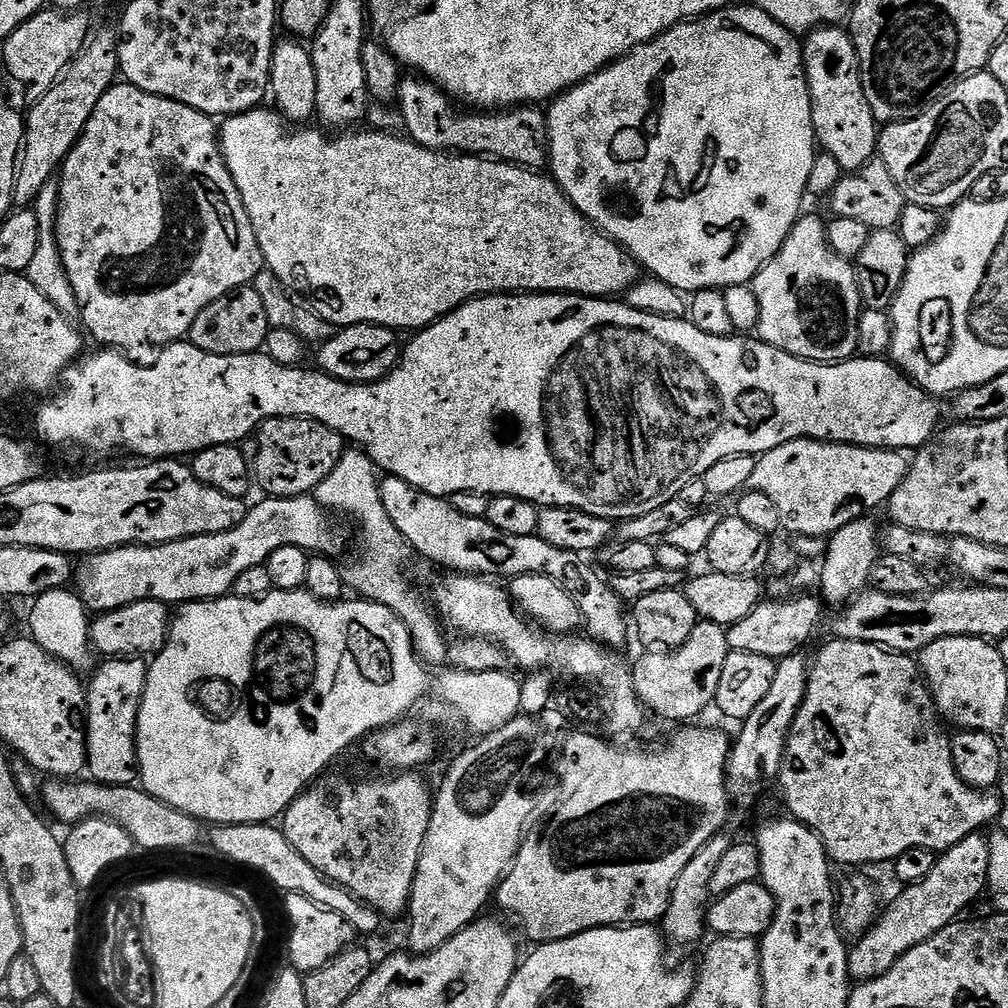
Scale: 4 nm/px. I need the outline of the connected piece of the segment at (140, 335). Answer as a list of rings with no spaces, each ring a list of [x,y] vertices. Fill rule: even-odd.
[[[127,82],[113,84],[110,90],[106,90],[106,94],[102,94],[102,98],[98,98],[98,106],[94,106],[94,114],[90,114],[90,122],[86,122],[80,141],[64,159],[58,179],[60,182],[60,201],[56,219],[58,250],[62,254],[70,286],[74,286],[74,296],[78,298],[79,319],[84,320],[89,334],[100,343],[97,345],[105,349],[133,354],[132,352],[138,351],[139,348],[160,350],[167,345],[183,341],[188,335],[190,326],[194,326],[194,318],[198,318],[198,314],[202,314],[202,310],[206,310],[210,302],[240,288],[249,287],[261,268],[265,267],[264,255],[258,246],[250,214],[246,214],[246,206],[238,194],[238,186],[226,166],[223,154],[220,153],[217,121],[182,102],[174,102],[168,96],[155,96]]]

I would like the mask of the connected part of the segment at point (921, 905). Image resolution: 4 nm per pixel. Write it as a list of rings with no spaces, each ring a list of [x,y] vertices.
[[[983,831],[970,834],[966,838],[962,838],[962,842],[950,846],[950,850],[939,853],[934,862],[934,870],[930,870],[930,874],[926,874],[926,878],[922,878],[922,882],[901,887],[899,889],[901,892],[893,898],[892,905],[888,909],[885,907],[879,913],[879,917],[873,926],[855,941],[857,942],[856,948],[854,944],[848,954],[849,977],[856,982],[878,979],[882,974],[886,974],[886,970],[890,970],[890,966],[894,966],[898,957],[914,950],[914,946],[934,938],[934,934],[941,932],[947,924],[956,923],[967,913],[964,911],[980,895],[982,897],[985,895],[989,870],[990,846],[988,845],[988,836]]]

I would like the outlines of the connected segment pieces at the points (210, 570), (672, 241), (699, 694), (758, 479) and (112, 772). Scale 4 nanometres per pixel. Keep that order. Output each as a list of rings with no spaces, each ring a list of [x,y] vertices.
[[[315,495],[263,499],[249,507],[246,518],[234,530],[222,534],[165,544],[127,544],[85,555],[74,572],[75,591],[85,608],[96,614],[143,600],[183,606],[193,600],[214,600],[229,595],[234,582],[238,582],[238,574],[254,570],[254,566],[267,565],[270,554],[282,546],[298,546],[303,552],[329,558],[338,557],[343,550],[343,526],[331,520],[333,517],[317,502]]]
[[[755,6],[723,8],[709,12],[707,16],[697,16],[694,20],[676,24],[658,38],[627,52],[589,80],[583,80],[567,92],[560,93],[547,105],[546,115],[550,175],[568,201],[594,227],[616,241],[643,271],[645,268],[645,273],[668,283],[681,294],[701,292],[707,288],[723,290],[739,284],[751,285],[758,270],[762,270],[762,266],[766,266],[766,262],[778,254],[782,242],[786,242],[790,230],[800,219],[800,207],[806,199],[810,170],[818,155],[801,41],[797,33],[778,26],[770,14]]]
[[[700,620],[695,626],[694,630],[690,634],[690,638],[686,638],[686,642],[682,642],[682,646],[678,646],[677,648],[671,650],[644,650],[641,651],[641,656],[637,658],[636,664],[633,663],[631,665],[632,669],[632,685],[634,686],[634,690],[636,691],[636,699],[640,701],[641,704],[644,705],[645,709],[649,713],[652,712],[656,716],[661,716],[664,720],[684,720],[680,722],[692,722],[695,716],[700,716],[704,711],[709,707],[710,709],[716,703],[716,695],[718,694],[718,681],[722,678],[722,669],[726,667],[726,658],[729,654],[728,647],[728,634],[726,629],[722,626],[718,626],[714,622],[710,622],[709,620]]]
[[[791,440],[782,446],[778,446],[774,450],[764,453],[757,459],[754,466],[754,474],[750,474],[750,482],[748,488],[754,492],[766,494],[766,498],[770,498],[770,502],[774,502],[775,508],[778,509],[778,518],[781,525],[785,529],[789,528],[792,534],[796,536],[819,536],[827,538],[836,532],[842,526],[846,526],[851,520],[863,517],[867,508],[876,508],[887,505],[888,499],[894,494],[894,490],[898,490],[898,486],[902,486],[902,482],[908,476],[908,466],[910,460],[903,451],[893,450],[891,448],[863,448],[862,446],[854,446],[853,444],[831,444],[825,440]]]
[[[108,658],[103,661],[100,669],[97,667],[91,673],[92,684],[87,685],[86,695],[86,731],[88,733],[88,766],[87,775],[98,784],[110,786],[135,785],[138,780],[138,765],[136,763],[136,719],[142,706],[142,694],[148,677],[148,664],[140,658]]]

